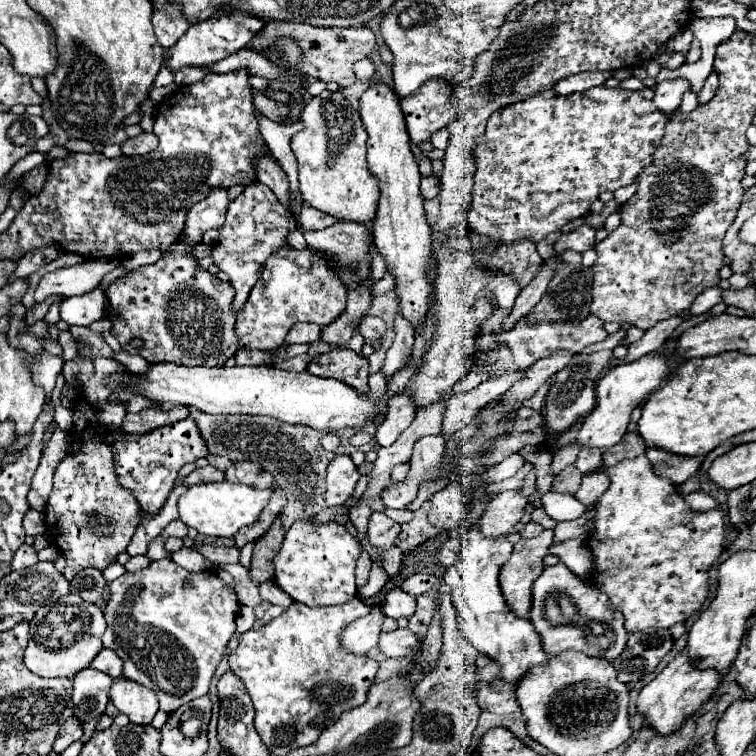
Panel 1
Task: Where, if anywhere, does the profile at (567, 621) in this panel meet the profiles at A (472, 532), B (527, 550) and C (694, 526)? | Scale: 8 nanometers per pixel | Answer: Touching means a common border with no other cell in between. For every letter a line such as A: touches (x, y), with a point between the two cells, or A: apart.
A: touches (538, 636)
B: touches (531, 592)
C: touches (610, 603)

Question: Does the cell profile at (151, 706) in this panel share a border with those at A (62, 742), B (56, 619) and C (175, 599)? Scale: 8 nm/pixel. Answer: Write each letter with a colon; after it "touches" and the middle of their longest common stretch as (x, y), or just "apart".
A: apart
B: apart
C: touches (145, 687)

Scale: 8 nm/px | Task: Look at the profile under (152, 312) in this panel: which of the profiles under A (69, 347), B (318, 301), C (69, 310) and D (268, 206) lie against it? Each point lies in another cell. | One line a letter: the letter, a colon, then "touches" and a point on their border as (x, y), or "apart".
A: apart
B: touches (236, 331)
C: touches (106, 302)
D: touches (233, 297)

